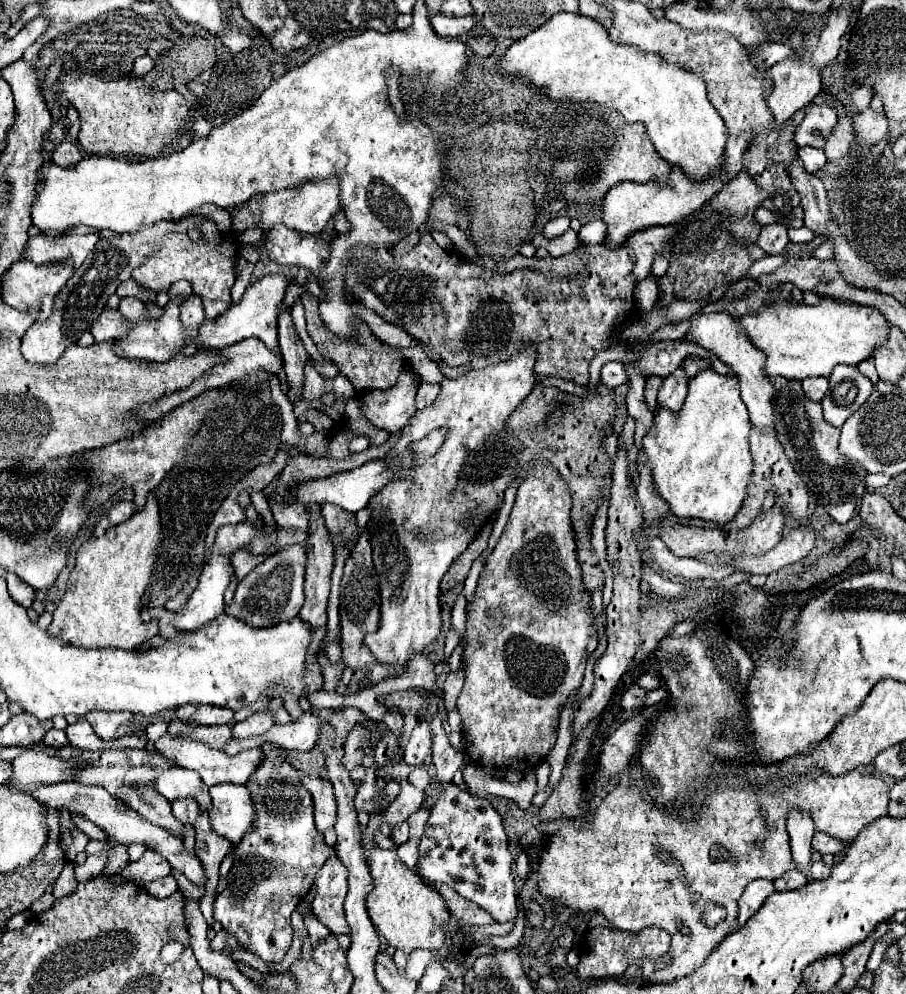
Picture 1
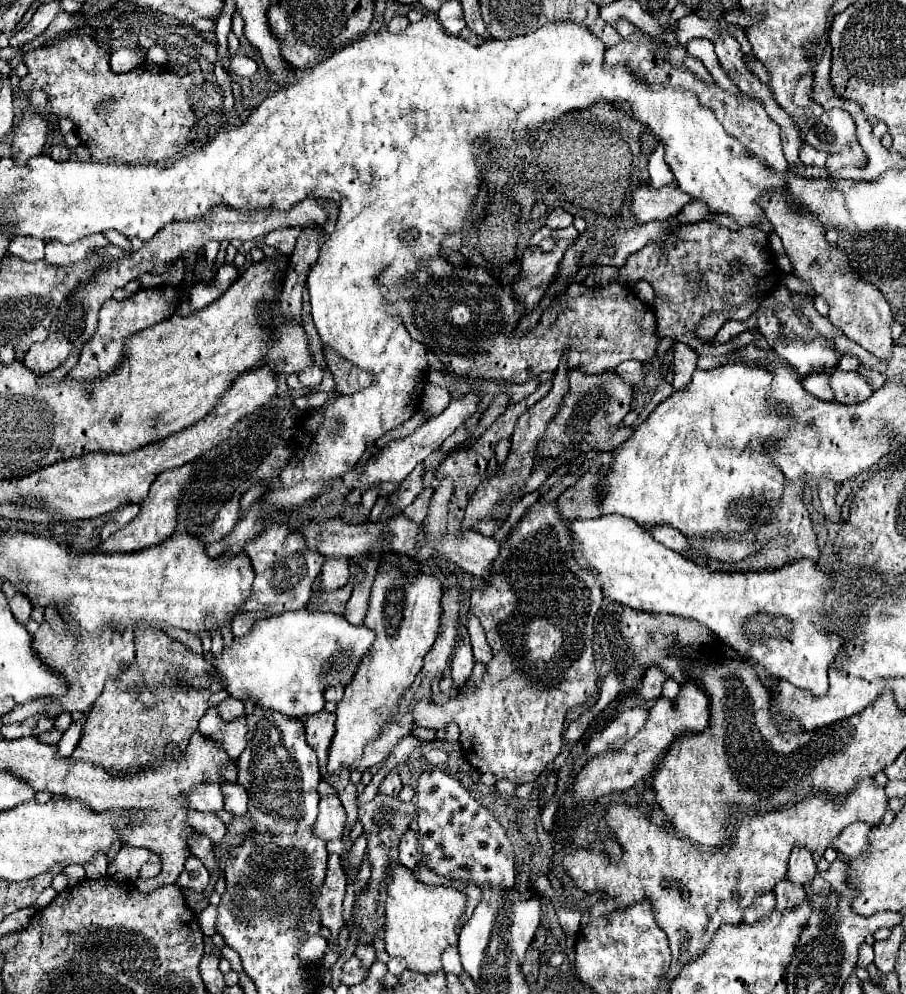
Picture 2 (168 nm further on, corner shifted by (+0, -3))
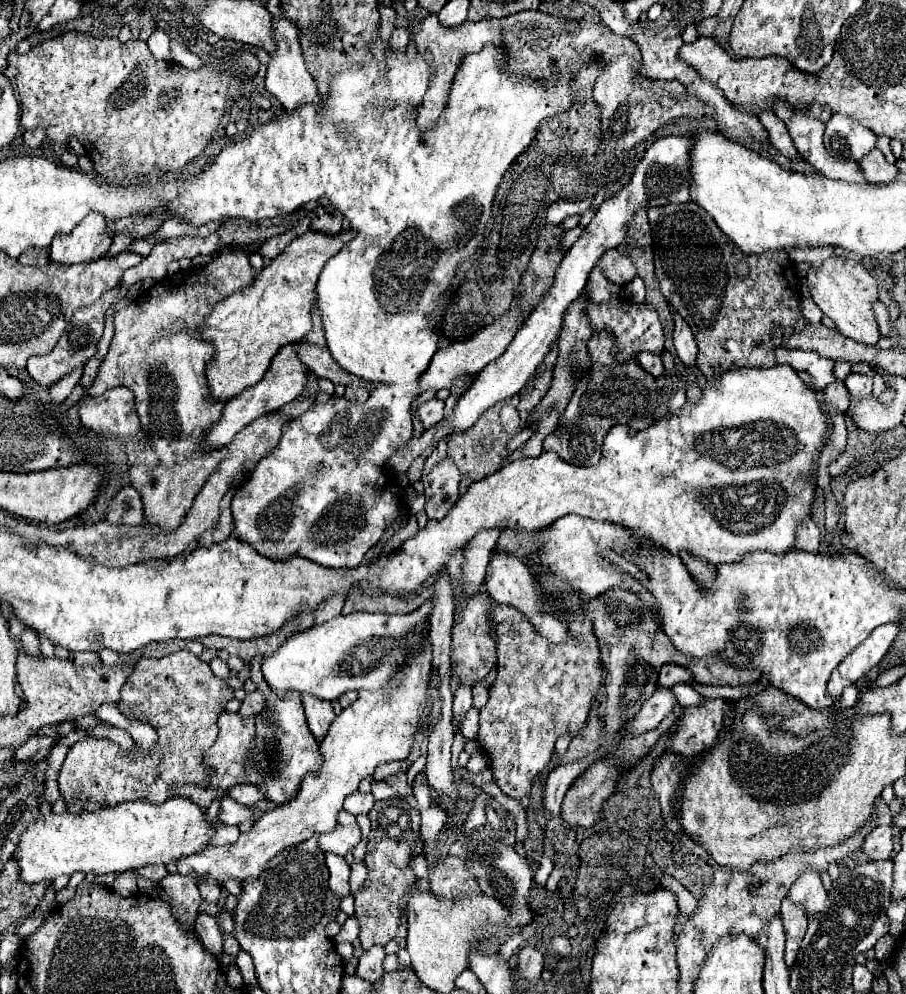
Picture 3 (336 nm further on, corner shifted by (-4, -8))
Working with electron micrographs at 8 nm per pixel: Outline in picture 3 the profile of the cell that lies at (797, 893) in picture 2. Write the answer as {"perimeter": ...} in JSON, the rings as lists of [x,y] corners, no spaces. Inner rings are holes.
{"perimeter":[[[786,898],[782,902],[782,922],[784,922],[784,932],[786,932],[786,950],[784,950],[784,960],[788,970],[792,970],[800,942],[804,938],[808,920],[806,920],[806,912],[802,912],[802,908],[798,908],[798,904],[790,904],[790,900]]]}

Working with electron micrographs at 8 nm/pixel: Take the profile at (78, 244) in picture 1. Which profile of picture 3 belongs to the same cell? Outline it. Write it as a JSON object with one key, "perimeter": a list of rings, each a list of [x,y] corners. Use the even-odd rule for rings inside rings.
{"perimeter":[[[90,212],[68,234],[56,234],[50,246],[50,260],[60,264],[80,264],[98,260],[110,246],[110,236],[104,232],[106,220],[100,212]]]}

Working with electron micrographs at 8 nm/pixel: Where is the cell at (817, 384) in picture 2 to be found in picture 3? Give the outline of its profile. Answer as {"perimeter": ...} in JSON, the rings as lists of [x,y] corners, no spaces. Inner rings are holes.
{"perimeter":[[[832,382],[822,390],[824,400],[830,400],[834,406],[838,406],[838,410],[846,410],[850,404],[850,392],[844,386],[844,382]]]}

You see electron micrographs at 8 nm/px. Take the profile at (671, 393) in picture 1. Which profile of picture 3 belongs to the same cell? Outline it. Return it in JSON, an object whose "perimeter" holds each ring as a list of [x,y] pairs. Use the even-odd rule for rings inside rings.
{"perimeter":[[[672,310],[672,316],[674,316],[674,346],[676,346],[676,352],[678,352],[678,358],[686,364],[686,366],[694,366],[696,362],[696,340],[692,336],[692,330],[690,326],[686,324],[686,320],[674,310]]]}

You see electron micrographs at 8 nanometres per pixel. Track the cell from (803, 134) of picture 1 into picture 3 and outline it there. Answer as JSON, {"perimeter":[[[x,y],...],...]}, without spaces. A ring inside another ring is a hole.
{"perimeter":[[[832,116],[824,130],[824,144],[832,158],[836,160],[860,160],[876,148],[878,136],[850,120],[850,116]]]}

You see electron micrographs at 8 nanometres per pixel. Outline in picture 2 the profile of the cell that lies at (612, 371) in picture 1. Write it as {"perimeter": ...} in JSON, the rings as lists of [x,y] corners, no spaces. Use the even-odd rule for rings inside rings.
{"perimeter":[[[624,361],[616,367],[616,375],[622,377],[624,383],[636,385],[644,377],[644,365],[640,361]]]}

